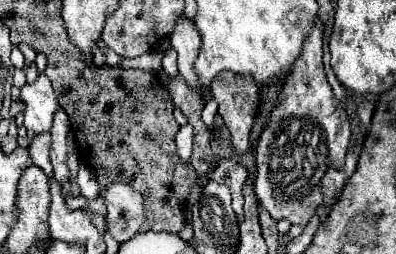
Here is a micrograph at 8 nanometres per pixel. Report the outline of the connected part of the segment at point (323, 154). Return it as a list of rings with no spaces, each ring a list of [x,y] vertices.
[[[317,16],[311,32],[307,34],[301,54],[293,64],[293,70],[287,78],[283,88],[283,102],[273,110],[269,126],[263,130],[263,136],[257,144],[255,162],[257,162],[257,176],[255,176],[255,194],[259,204],[275,218],[275,220],[289,220],[291,224],[307,226],[311,216],[315,214],[317,206],[325,204],[327,196],[335,196],[337,190],[345,184],[345,154],[351,140],[351,124],[345,112],[345,104],[341,104],[323,70],[323,22]]]

